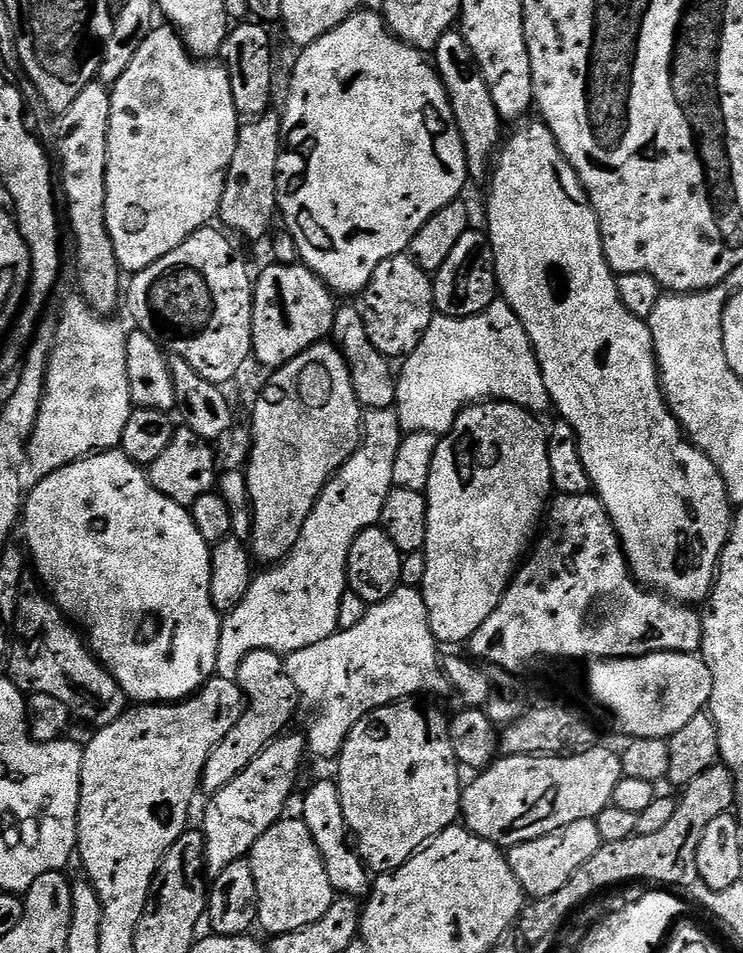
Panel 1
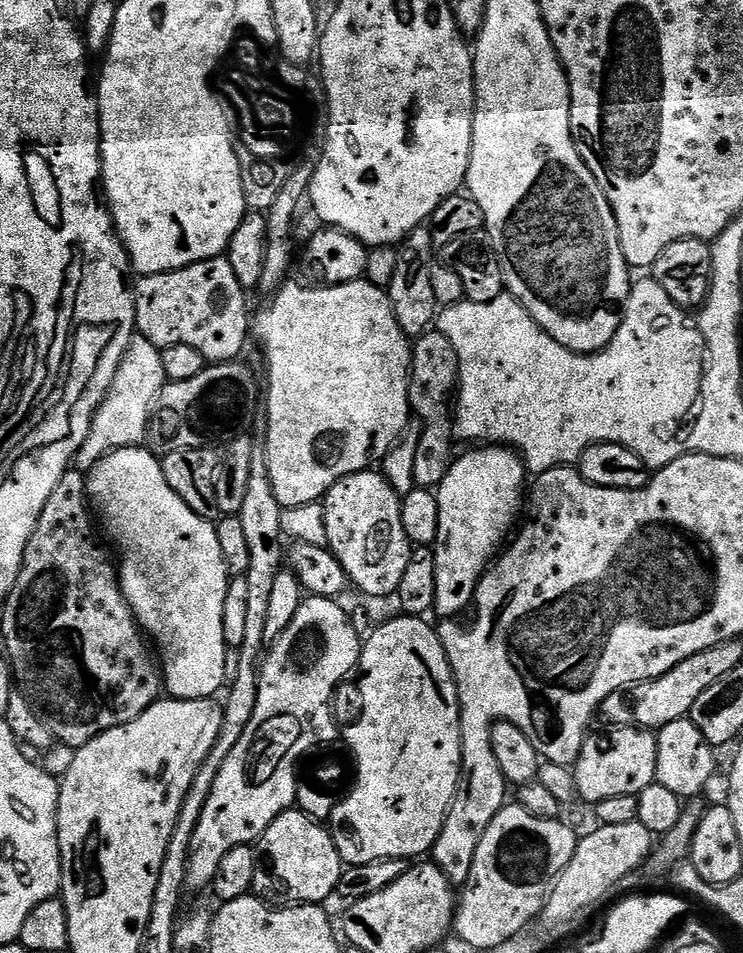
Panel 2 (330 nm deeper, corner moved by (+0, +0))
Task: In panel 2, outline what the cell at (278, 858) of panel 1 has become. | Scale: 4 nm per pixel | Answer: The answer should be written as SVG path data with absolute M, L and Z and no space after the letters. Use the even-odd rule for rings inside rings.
M289 810L274 818L274 822L264 831L258 841L258 859L256 873L252 883L252 892L265 902L275 902L280 906L298 904L323 905L340 887L340 875L346 871L346 865L340 859L331 831L323 823L317 822L299 810Z

